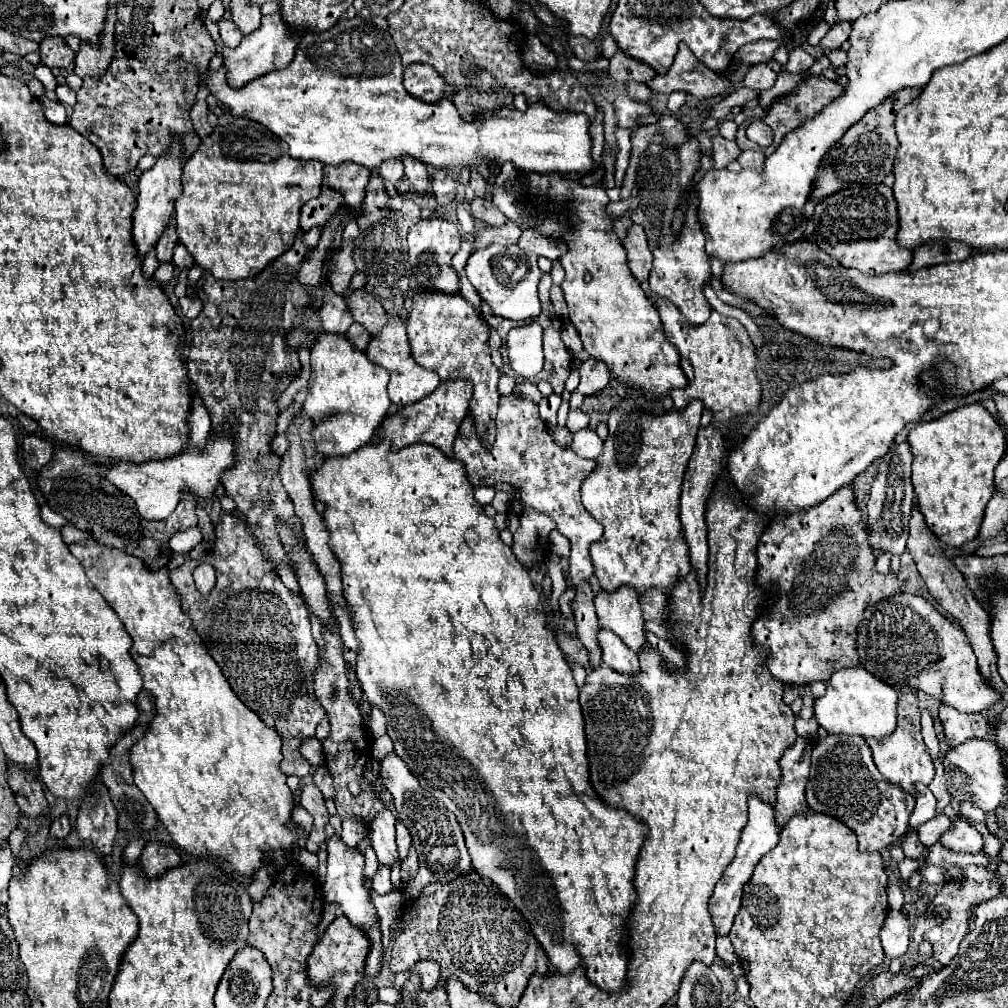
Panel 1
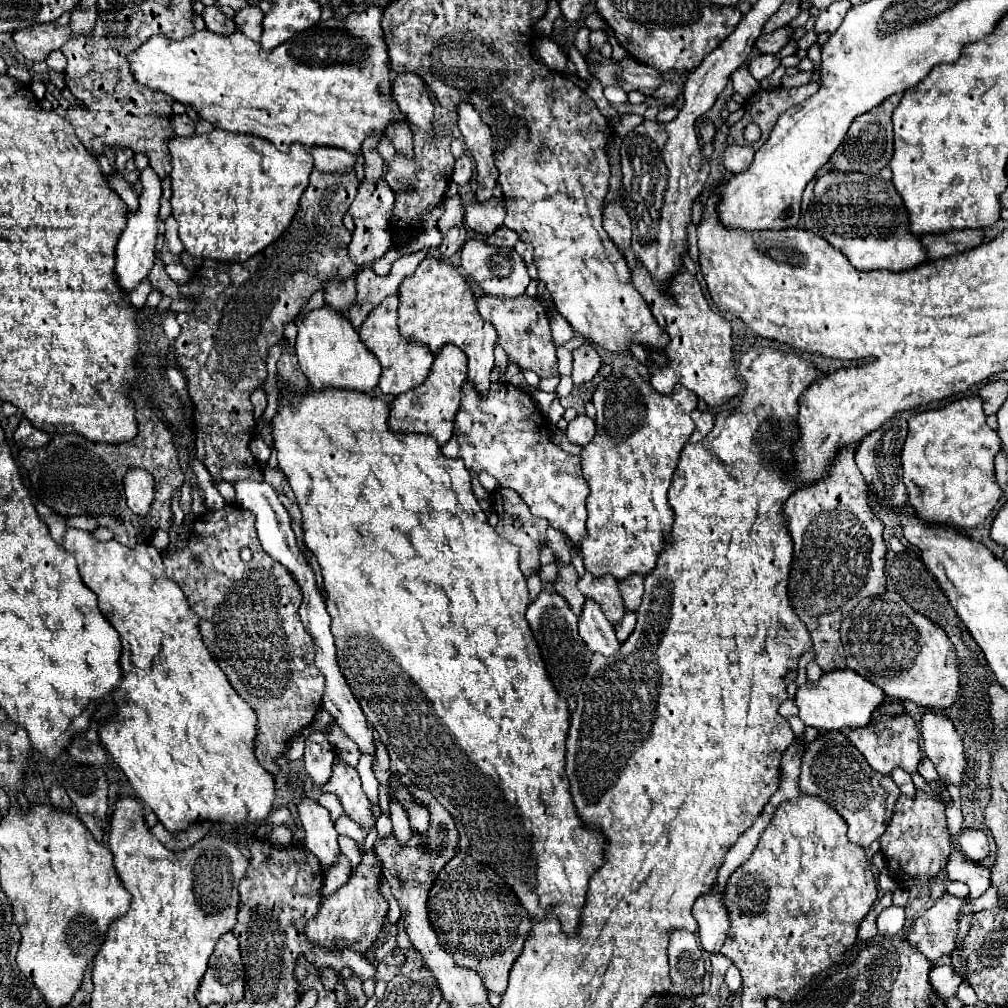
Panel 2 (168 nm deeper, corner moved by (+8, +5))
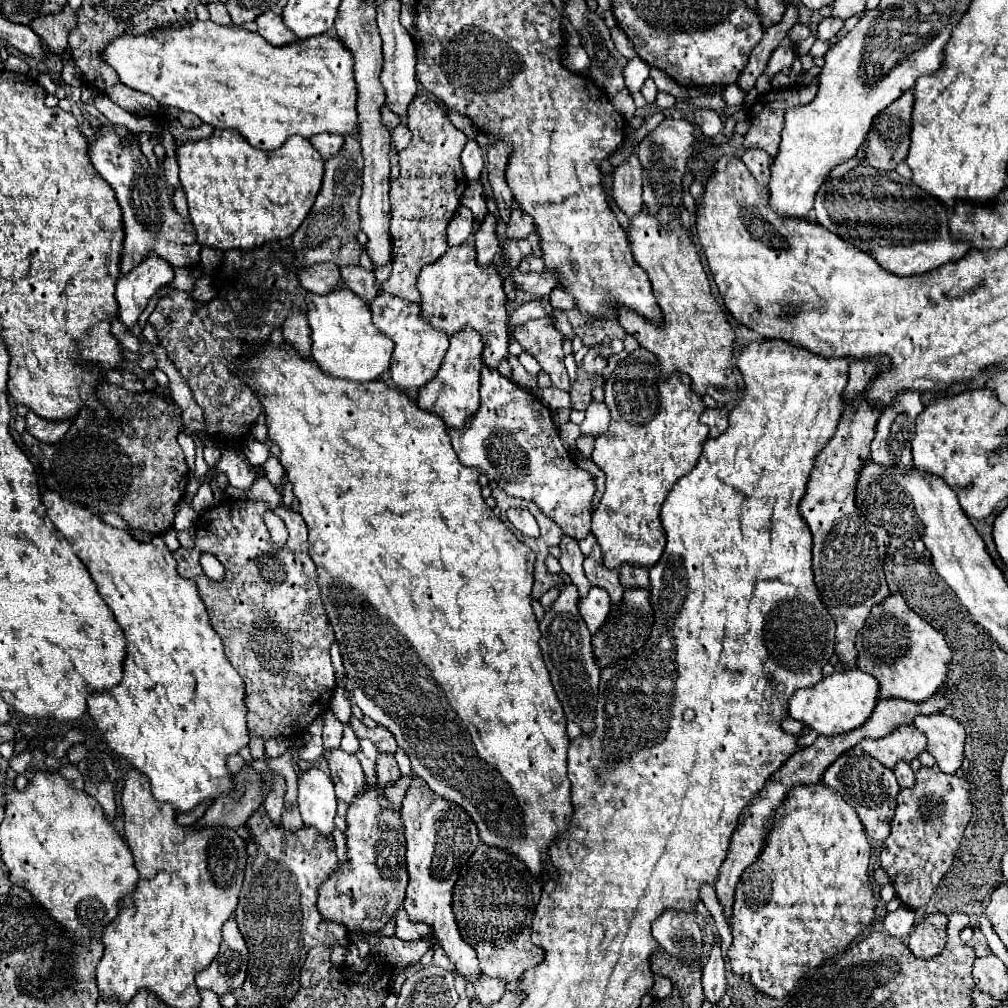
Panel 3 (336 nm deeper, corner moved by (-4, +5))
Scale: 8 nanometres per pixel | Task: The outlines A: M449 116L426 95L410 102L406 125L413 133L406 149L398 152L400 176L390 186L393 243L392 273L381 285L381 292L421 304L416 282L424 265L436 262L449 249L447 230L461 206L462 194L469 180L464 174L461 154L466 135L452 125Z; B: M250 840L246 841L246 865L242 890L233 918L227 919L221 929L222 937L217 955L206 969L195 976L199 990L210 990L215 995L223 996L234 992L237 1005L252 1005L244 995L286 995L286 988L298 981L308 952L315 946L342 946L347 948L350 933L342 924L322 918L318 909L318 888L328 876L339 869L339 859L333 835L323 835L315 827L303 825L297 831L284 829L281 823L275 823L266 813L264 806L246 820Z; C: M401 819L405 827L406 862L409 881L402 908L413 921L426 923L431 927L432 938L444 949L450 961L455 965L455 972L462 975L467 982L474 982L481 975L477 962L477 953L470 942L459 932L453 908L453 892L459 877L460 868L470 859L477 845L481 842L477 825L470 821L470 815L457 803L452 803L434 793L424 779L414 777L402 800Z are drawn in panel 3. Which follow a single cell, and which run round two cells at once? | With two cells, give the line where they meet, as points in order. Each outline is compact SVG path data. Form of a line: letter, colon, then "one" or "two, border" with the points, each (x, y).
A: one
B: two, border (234, 918), (248, 951), (245, 978), (241, 986), (234, 992)
C: one

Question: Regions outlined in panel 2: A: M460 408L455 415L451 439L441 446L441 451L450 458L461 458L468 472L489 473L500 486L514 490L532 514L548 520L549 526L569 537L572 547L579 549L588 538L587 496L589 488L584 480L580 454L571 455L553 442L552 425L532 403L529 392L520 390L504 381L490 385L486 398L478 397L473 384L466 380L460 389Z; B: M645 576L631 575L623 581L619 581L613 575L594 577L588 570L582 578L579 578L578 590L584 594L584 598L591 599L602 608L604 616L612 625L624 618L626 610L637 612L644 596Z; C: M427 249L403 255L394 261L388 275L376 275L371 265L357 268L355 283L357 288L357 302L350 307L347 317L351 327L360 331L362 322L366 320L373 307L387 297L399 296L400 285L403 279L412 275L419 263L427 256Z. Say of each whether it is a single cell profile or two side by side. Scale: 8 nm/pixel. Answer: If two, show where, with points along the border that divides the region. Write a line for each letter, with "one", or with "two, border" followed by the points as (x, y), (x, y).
A: one
B: two, border (619, 581), (619, 592), (623, 606), (626, 609)
C: one

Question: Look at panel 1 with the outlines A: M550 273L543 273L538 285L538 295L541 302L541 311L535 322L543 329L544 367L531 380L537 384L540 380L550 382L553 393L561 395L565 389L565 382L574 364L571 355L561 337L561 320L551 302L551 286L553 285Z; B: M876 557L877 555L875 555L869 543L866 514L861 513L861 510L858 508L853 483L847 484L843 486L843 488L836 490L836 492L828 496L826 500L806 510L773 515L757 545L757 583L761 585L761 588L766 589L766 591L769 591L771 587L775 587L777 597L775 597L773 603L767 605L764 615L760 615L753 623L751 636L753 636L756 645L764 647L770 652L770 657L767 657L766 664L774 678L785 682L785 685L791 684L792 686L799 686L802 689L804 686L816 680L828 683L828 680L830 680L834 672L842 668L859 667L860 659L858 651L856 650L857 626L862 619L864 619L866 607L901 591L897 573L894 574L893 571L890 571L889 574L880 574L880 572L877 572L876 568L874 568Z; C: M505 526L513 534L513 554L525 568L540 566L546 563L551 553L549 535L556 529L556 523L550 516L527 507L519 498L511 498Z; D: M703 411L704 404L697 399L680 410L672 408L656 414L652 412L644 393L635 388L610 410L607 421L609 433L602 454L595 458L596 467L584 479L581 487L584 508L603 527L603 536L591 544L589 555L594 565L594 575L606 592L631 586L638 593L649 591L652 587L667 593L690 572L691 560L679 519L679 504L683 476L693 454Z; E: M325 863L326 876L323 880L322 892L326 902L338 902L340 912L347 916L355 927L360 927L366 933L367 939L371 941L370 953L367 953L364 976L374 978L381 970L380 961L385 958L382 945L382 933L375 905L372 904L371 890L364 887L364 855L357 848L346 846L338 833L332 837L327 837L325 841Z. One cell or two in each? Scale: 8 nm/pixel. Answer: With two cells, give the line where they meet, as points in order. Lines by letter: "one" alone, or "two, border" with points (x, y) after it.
A: one
B: one
C: one
D: one
E: one

